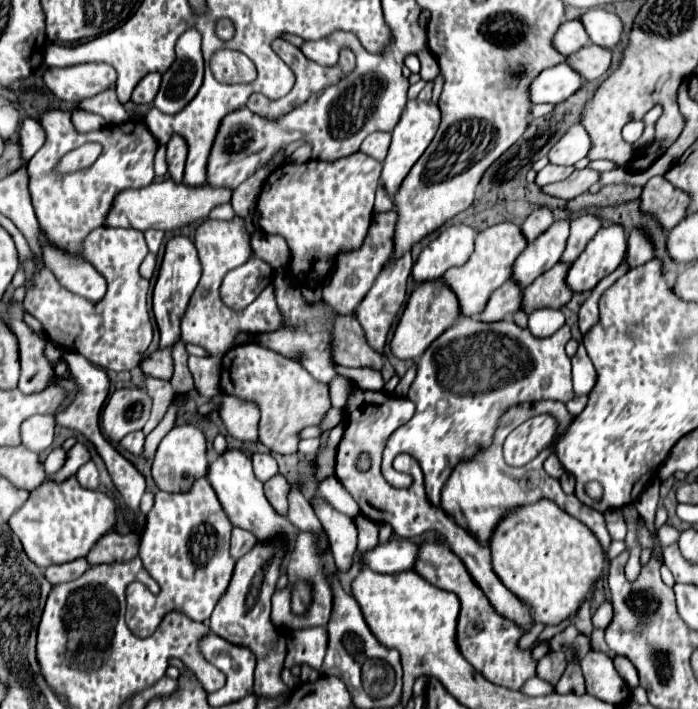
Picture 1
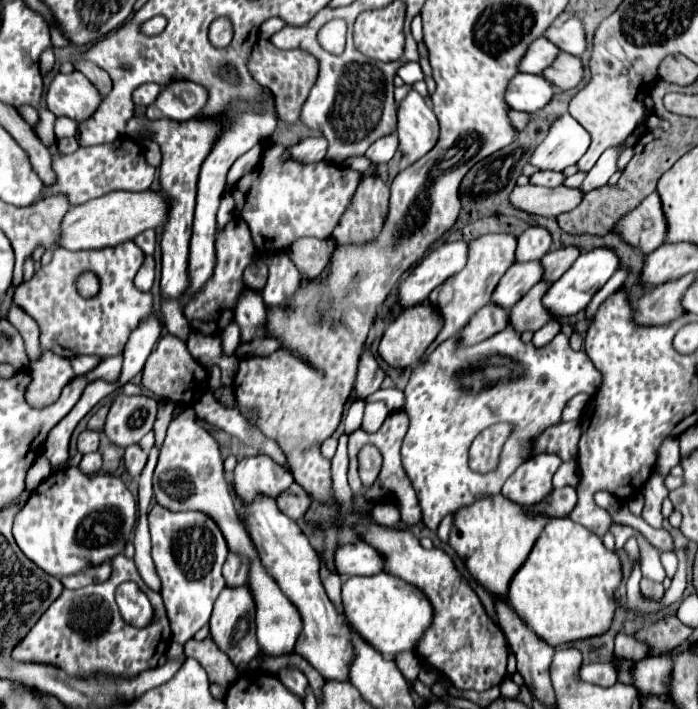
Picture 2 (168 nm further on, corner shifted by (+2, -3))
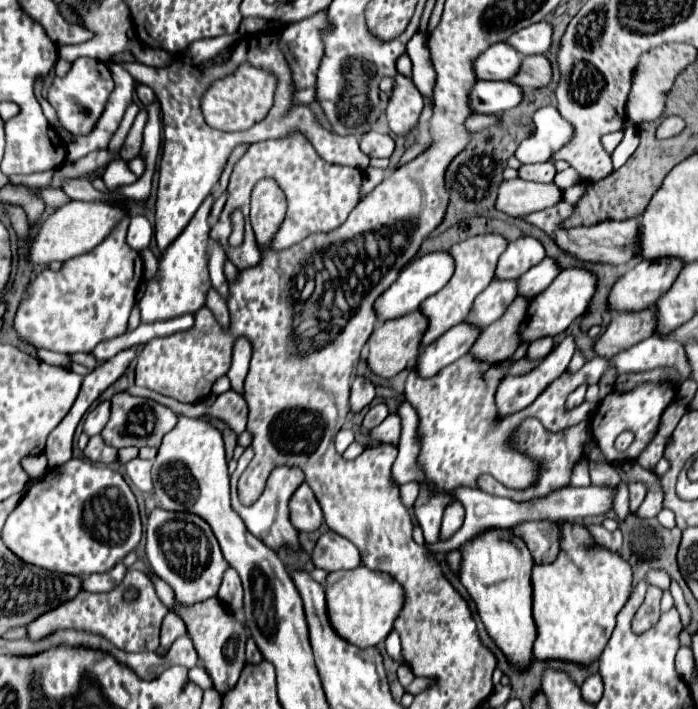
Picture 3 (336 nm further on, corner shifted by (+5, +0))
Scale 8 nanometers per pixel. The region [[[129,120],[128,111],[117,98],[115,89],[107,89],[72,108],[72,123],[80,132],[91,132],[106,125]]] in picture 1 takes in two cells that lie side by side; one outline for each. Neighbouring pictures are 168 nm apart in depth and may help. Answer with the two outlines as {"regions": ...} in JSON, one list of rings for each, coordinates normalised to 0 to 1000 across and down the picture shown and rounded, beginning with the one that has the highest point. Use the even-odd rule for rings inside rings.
{"regions":[[[[153,126],[110,147],[116,154],[143,162],[153,176],[172,175],[185,169],[183,157],[168,138],[165,126]]],[[[110,148],[103,152],[103,173],[115,186],[130,186],[153,176],[143,162],[119,155]]]]}

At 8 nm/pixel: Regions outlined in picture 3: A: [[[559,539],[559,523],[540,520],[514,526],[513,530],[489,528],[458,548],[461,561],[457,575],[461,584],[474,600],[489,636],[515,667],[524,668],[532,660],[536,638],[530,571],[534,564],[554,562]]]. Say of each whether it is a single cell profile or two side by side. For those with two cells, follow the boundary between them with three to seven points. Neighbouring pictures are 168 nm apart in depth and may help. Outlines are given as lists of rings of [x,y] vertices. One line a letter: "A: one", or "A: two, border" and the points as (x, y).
A: two, border (513, 529), (528, 547), (530, 556), (535, 563)

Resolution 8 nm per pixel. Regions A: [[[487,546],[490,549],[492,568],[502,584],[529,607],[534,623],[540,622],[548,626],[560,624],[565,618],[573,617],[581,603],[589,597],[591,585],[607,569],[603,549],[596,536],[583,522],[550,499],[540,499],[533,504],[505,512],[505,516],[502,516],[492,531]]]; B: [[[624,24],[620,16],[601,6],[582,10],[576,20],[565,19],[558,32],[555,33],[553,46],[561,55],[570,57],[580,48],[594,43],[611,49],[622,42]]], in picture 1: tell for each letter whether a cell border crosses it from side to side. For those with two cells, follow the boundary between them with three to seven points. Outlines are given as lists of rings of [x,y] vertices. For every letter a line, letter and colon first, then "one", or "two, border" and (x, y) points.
A: one
B: two, border (579, 15), (585, 29), (591, 42)

